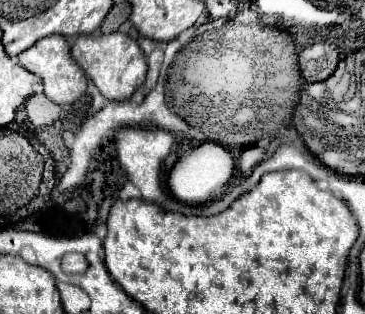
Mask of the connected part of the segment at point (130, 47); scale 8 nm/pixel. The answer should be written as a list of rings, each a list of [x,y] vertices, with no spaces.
[[[115,31],[109,35],[81,35],[75,39],[71,55],[107,99],[129,99],[133,91],[145,81],[147,57],[139,43],[125,33]]]

